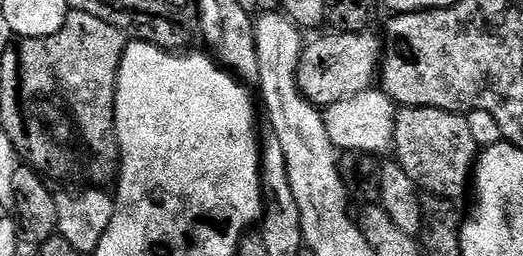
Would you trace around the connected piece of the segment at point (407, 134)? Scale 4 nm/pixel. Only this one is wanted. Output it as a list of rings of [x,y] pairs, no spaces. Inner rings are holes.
[[[409,106],[396,113],[393,154],[420,191],[456,201],[468,191],[479,147],[470,135],[466,115]]]

